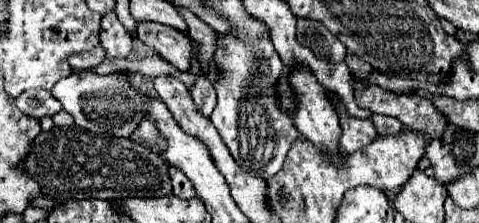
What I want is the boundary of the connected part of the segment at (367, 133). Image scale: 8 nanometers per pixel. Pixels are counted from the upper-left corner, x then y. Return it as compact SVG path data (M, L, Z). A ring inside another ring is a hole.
M336 101L336 113L340 119L340 127L342 127L340 149L344 149L344 153L354 153L378 137L372 121L350 117L346 113L346 107L342 105L342 101Z

